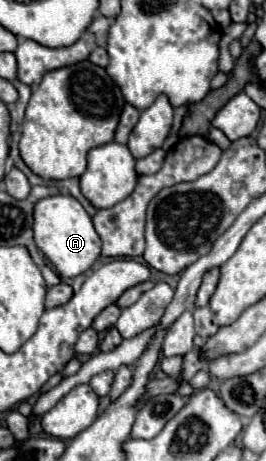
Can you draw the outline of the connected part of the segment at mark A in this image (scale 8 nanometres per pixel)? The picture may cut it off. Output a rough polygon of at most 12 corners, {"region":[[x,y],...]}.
{"region":[[71,195],[35,203],[33,235],[61,277],[101,253],[91,217]]}

